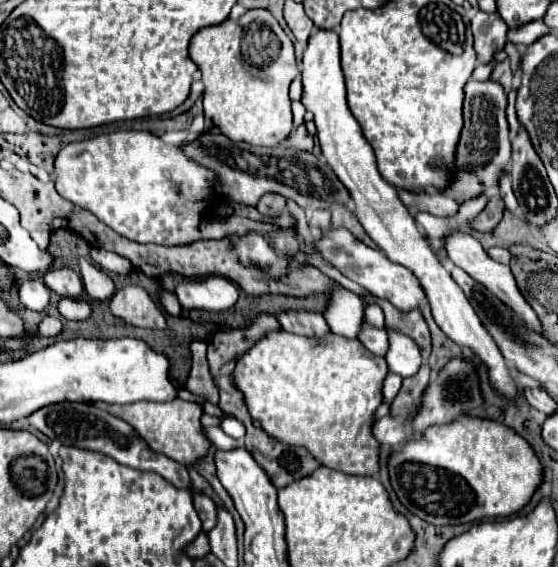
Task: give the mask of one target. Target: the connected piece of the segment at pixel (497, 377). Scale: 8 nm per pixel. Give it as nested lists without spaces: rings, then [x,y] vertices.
[[[313,27],[313,33],[307,41],[307,47],[303,51],[303,105],[307,111],[315,115],[315,125],[317,125],[317,137],[319,145],[323,151],[323,157],[327,165],[333,169],[337,179],[347,187],[351,199],[353,199],[353,209],[367,231],[367,235],[377,243],[377,247],[393,261],[403,267],[407,267],[421,283],[427,301],[431,305],[433,317],[437,325],[461,347],[471,349],[487,367],[489,367],[489,377],[493,387],[505,395],[507,399],[515,397],[515,385],[509,375],[509,369],[505,365],[505,359],[495,345],[493,337],[485,331],[485,327],[479,323],[477,313],[473,311],[471,303],[467,301],[465,293],[453,277],[447,273],[447,269],[441,265],[437,255],[431,251],[429,241],[425,235],[419,231],[415,219],[407,211],[407,207],[401,203],[397,189],[389,185],[377,171],[375,165],[375,155],[367,139],[363,137],[363,131],[355,117],[349,111],[347,99],[345,99],[345,81],[343,81],[343,71],[341,71],[341,61],[339,61],[339,35],[337,31],[325,31],[319,27]]]

